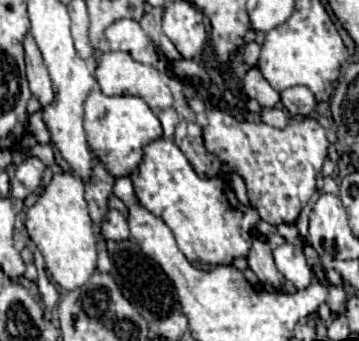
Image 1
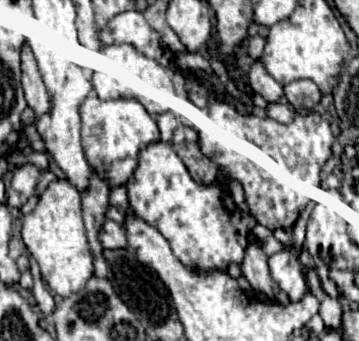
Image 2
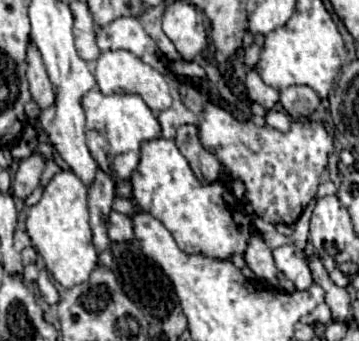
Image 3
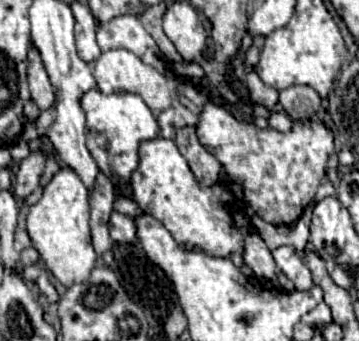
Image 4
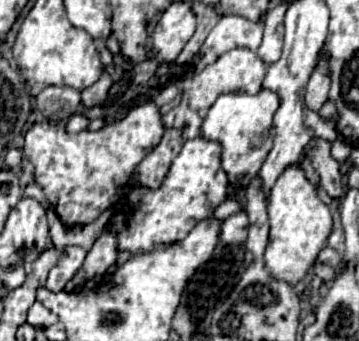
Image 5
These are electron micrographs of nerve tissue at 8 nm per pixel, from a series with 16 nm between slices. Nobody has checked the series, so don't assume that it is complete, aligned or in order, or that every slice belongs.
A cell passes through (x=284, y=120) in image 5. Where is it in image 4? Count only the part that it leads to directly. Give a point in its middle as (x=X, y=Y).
(x=53, y=23)

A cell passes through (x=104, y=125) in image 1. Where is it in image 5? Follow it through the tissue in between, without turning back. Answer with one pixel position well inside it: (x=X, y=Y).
(x=242, y=123)

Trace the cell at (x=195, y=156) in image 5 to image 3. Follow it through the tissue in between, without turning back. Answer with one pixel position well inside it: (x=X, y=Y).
(x=205, y=217)

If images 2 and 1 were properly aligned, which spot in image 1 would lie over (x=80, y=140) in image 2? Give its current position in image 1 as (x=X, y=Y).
(x=84, y=133)

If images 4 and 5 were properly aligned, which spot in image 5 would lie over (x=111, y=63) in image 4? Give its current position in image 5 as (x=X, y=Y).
(x=247, y=63)

